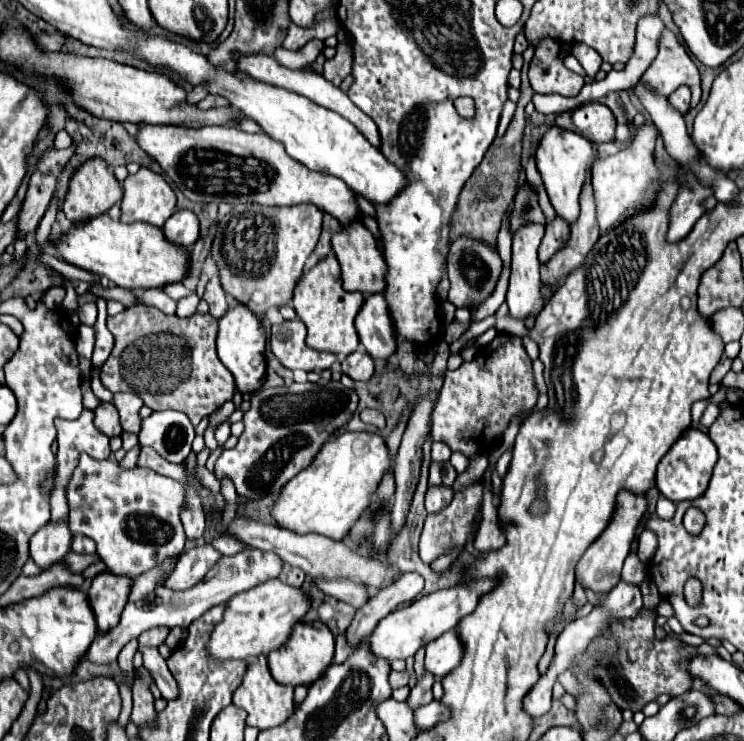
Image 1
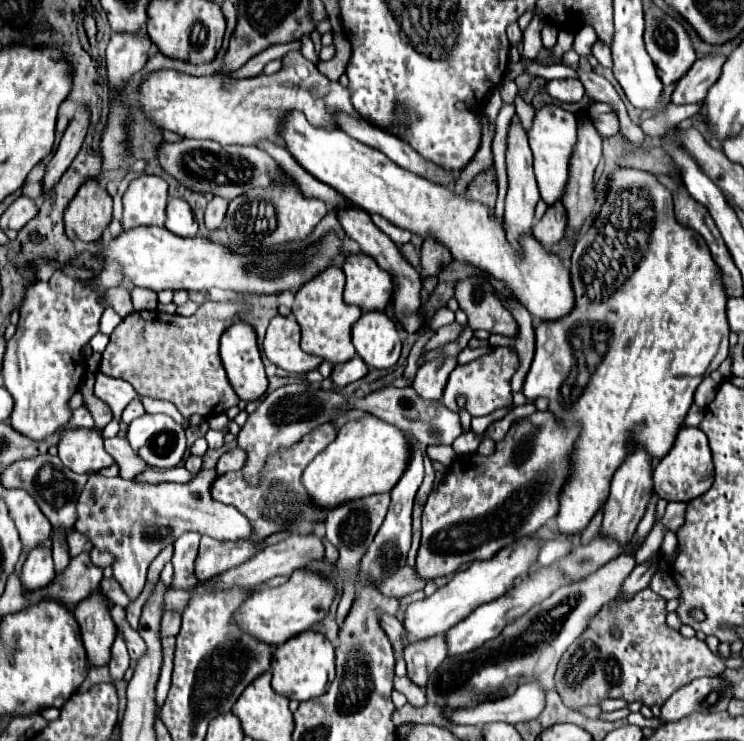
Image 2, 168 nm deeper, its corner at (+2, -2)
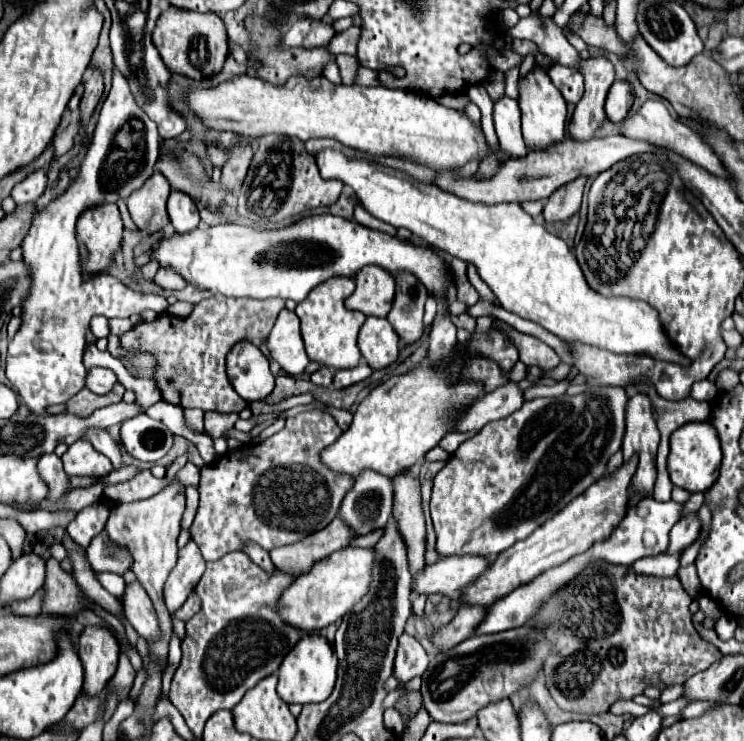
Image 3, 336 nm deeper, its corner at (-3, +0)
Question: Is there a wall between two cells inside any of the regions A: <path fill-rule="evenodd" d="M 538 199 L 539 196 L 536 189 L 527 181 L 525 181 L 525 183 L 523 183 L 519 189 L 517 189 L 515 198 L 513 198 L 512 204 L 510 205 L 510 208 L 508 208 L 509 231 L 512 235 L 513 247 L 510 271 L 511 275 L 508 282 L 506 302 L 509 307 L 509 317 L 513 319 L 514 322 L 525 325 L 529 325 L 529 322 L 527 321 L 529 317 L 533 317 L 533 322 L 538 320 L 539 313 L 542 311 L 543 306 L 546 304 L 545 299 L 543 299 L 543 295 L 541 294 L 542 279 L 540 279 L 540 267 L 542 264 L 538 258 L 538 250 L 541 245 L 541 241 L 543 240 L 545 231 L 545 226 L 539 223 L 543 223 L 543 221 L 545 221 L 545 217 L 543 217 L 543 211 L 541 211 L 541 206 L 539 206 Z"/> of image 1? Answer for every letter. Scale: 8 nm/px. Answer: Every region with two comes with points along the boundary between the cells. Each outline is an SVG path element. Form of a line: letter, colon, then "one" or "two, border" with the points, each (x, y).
A: two, border (538, 224), (526, 224), (520, 227), (513, 236)

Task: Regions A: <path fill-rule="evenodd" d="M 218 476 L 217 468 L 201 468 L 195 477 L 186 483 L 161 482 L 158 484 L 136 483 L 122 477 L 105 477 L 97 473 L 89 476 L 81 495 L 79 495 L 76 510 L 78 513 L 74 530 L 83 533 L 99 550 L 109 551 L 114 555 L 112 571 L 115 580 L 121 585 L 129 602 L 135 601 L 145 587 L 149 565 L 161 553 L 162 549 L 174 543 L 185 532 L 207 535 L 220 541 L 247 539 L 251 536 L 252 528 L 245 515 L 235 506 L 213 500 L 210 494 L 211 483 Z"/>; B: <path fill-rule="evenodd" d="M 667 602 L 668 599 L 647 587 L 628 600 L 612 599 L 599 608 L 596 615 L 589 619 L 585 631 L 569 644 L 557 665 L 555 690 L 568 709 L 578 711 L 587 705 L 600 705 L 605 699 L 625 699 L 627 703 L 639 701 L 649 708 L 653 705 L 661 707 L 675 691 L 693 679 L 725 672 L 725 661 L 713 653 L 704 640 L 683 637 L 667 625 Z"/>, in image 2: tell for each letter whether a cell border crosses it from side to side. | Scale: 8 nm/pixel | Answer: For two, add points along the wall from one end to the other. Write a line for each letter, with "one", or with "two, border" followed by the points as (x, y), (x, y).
A: one
B: one

